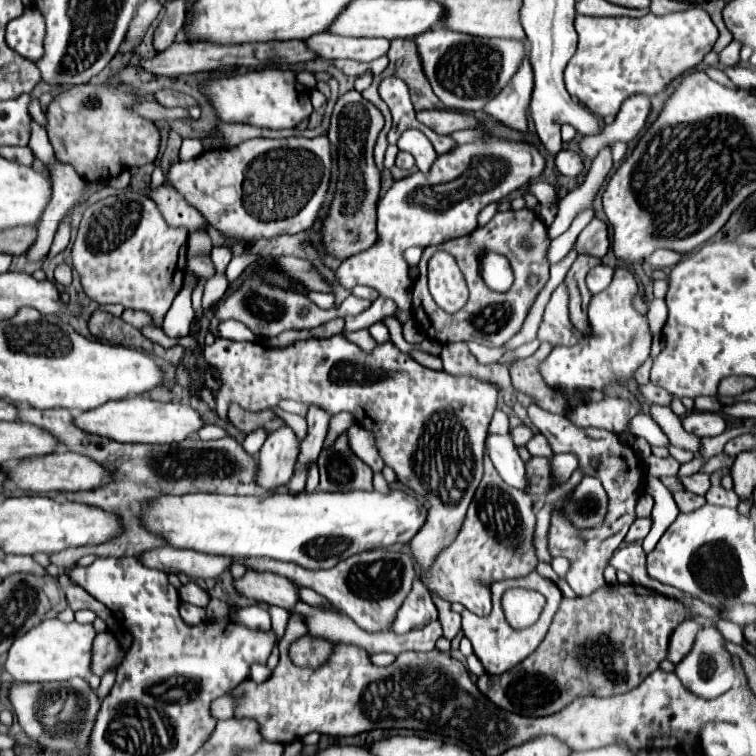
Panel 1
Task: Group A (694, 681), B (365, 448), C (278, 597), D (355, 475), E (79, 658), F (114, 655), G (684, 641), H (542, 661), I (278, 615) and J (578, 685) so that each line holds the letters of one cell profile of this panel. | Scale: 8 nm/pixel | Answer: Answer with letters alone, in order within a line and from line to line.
A
B
C
D
E
F
G
H J
I

